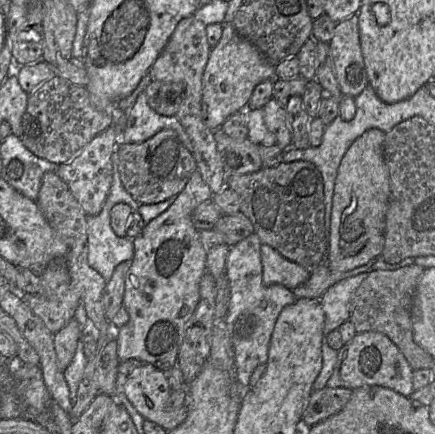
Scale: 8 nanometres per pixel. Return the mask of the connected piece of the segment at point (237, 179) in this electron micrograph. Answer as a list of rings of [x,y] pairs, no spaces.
[[[309,161],[280,162],[272,167],[243,175],[226,178],[227,187],[241,198],[240,212],[252,223],[254,232],[262,244],[268,245],[284,258],[293,261],[312,273],[322,263],[327,264],[327,240],[325,230],[324,183],[320,170]]]

